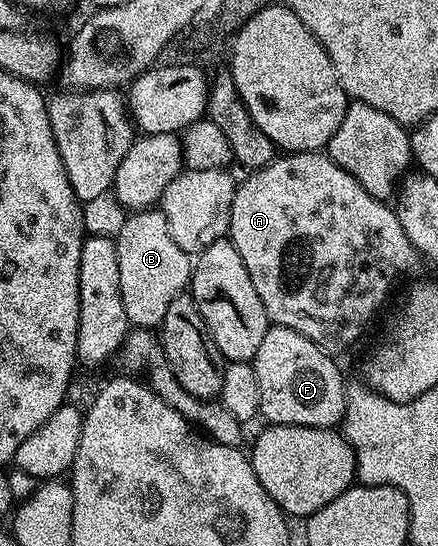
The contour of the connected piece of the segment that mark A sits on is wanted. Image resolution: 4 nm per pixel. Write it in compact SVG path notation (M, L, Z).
M323 151L294 152L277 155L266 166L249 171L243 181L237 183L234 202L230 210L230 226L228 236L232 245L242 254L242 263L246 265L246 274L250 274L250 282L254 282L254 290L258 290L258 298L262 298L262 306L266 310L269 321L281 328L289 328L314 342L322 349L348 348L364 332L364 327L376 316L376 311L384 304L384 299L392 292L396 279L408 268L408 263L418 256L415 248L407 240L406 232L396 217L395 207L385 201L374 198L362 190L362 186L342 166L338 166Z

